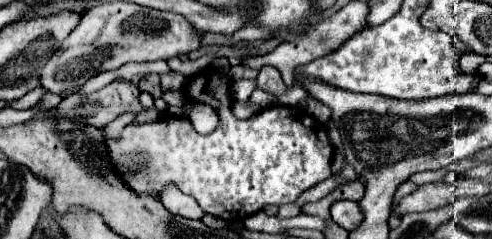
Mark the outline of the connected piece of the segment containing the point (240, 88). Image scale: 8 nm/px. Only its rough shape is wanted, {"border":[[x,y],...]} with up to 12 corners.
{"border":[[255,80],[233,82],[233,98],[245,102],[255,88]]}

